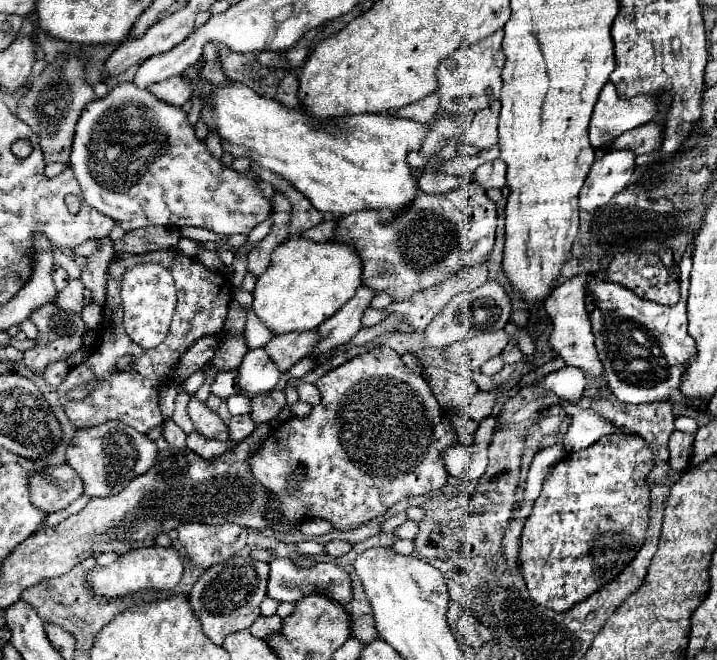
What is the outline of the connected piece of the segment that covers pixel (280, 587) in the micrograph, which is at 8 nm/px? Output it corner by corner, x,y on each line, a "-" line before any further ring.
274,559
270,565
270,577
268,577
268,591
266,595
276,601
298,601
302,595
308,593
324,593
340,603
348,603
352,597
350,589
350,577
346,571
342,571
334,563
316,563
314,567
298,567
292,559

